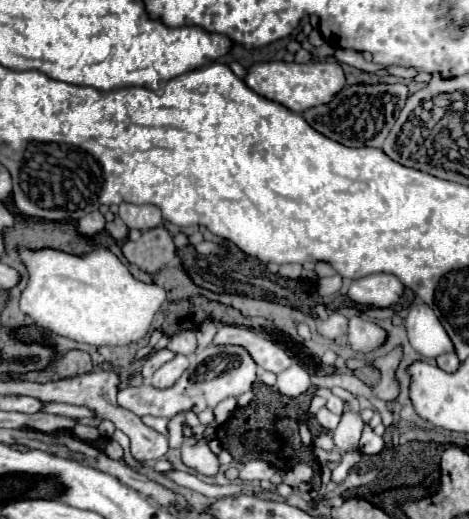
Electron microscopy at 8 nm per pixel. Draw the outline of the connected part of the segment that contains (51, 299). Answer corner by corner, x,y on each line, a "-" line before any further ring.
21,249
21,257
27,265
27,289
21,293
21,311
29,315
37,327
49,329
57,335
69,337
79,343
89,345
125,345
145,337
149,331
155,313
165,303
165,289
155,283
137,281
127,267
107,249
97,249
83,257
67,255
55,249
41,251
25,251

